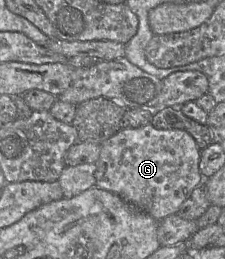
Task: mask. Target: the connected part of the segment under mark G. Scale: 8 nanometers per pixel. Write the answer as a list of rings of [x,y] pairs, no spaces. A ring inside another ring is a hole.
[[[151,124],[136,129],[122,128],[101,144],[100,157],[96,162],[95,187],[117,194],[133,207],[161,222],[177,214],[193,190],[205,181],[199,169],[200,158],[201,150],[187,131],[157,129]]]

